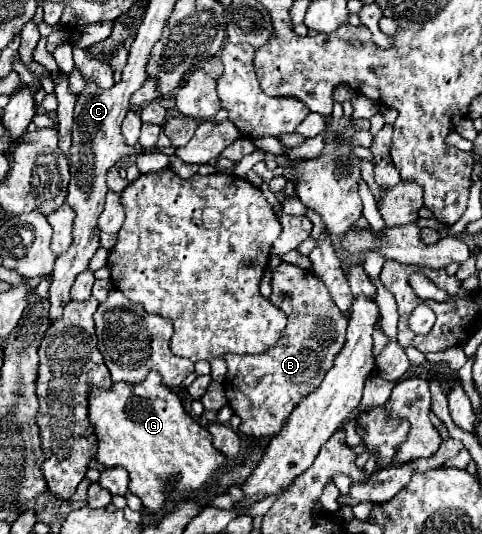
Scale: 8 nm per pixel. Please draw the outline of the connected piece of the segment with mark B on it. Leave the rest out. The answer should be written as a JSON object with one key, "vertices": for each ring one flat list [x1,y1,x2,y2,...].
{"vertices":[[282,263,274,269,270,301,276,307,280,307,288,317,288,325,280,341,276,343,276,347,272,347,270,351,262,355,228,355,226,357,228,375,224,381,224,389,226,389,228,405,242,419,240,431,256,439,272,439,272,435,280,433,288,415,292,413,292,407,296,407,296,403,300,403,304,395,310,395,312,391,316,391,316,387,320,387,320,379,324,379,324,375,328,373,328,367,332,367,332,359,344,347,344,335,346,335,346,325,348,325,348,319,332,303,324,283,318,277,314,277,310,271,290,265,290,263]]}

